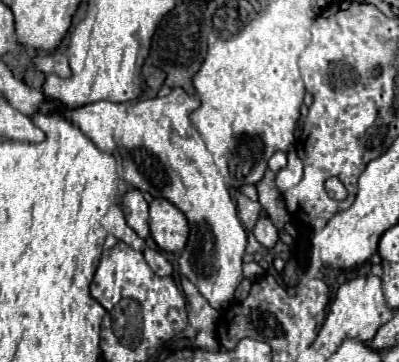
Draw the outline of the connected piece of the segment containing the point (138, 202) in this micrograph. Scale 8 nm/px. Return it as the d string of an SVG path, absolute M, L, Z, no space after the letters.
M130 188L126 194L124 194L124 200L122 200L122 212L126 214L126 222L130 228L134 228L134 232L140 236L140 238L146 238L150 232L148 232L148 202L144 200L142 192L140 190L134 190Z

